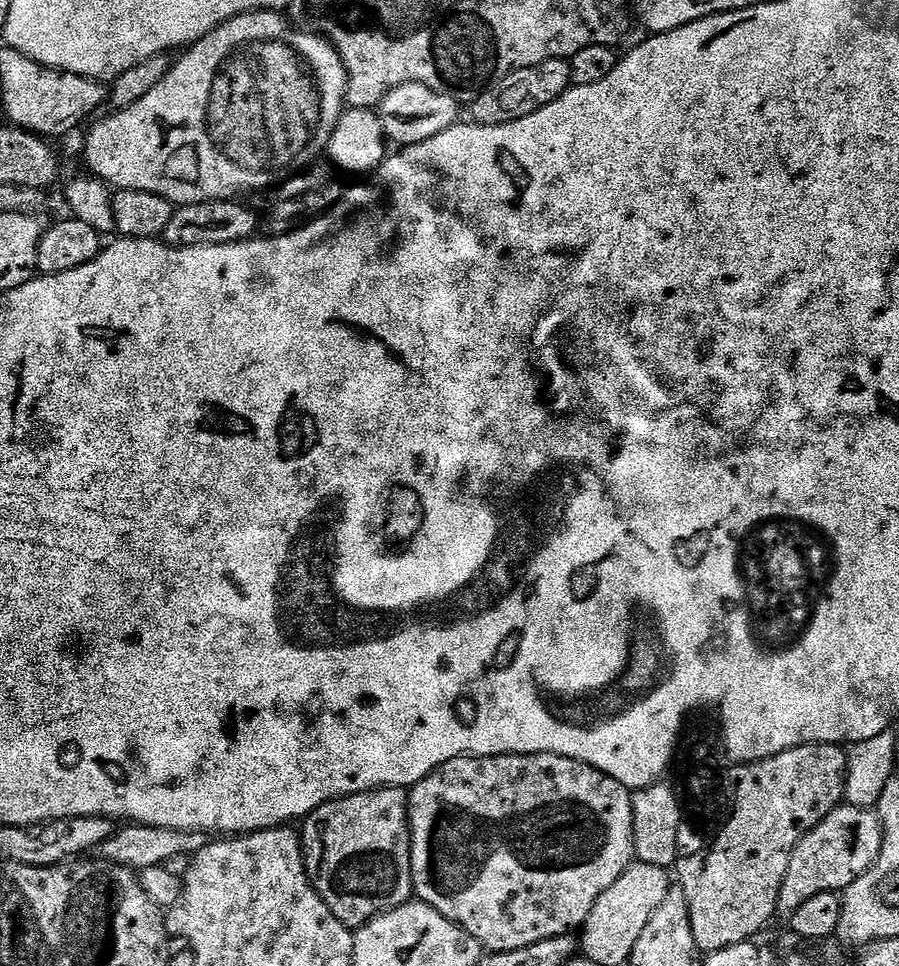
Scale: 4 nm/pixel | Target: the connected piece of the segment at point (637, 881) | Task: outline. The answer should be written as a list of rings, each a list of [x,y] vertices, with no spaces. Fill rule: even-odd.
[[[633,862],[618,878],[618,882],[614,882],[614,886],[610,886],[610,890],[606,890],[598,902],[594,902],[588,919],[582,925],[582,940],[592,940],[592,944],[600,948],[600,944],[612,944],[616,936],[636,936],[636,932],[642,932],[646,922],[650,922],[650,914],[662,906],[673,887],[668,875],[670,872],[667,868]],[[608,900],[612,908],[608,908]],[[612,928],[616,928],[616,932],[612,932]]]

